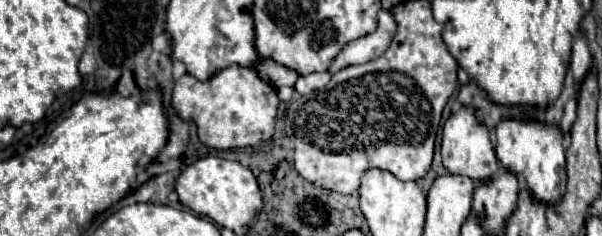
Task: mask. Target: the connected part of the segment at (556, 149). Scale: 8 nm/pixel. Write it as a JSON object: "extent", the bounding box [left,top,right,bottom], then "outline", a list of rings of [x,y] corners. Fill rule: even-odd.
{"extent":[497,121,565,205],"outline":[[[503,121],[497,125],[497,159],[501,167],[523,181],[523,187],[531,197],[545,205],[561,203],[565,195],[565,149],[559,127],[543,125],[537,121]]]}

